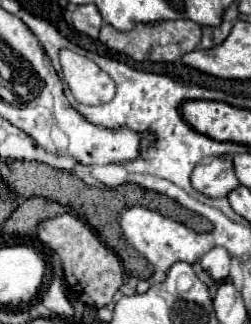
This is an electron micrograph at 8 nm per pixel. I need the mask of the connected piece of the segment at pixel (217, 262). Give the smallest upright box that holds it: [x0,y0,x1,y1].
[201,247,231,281]

